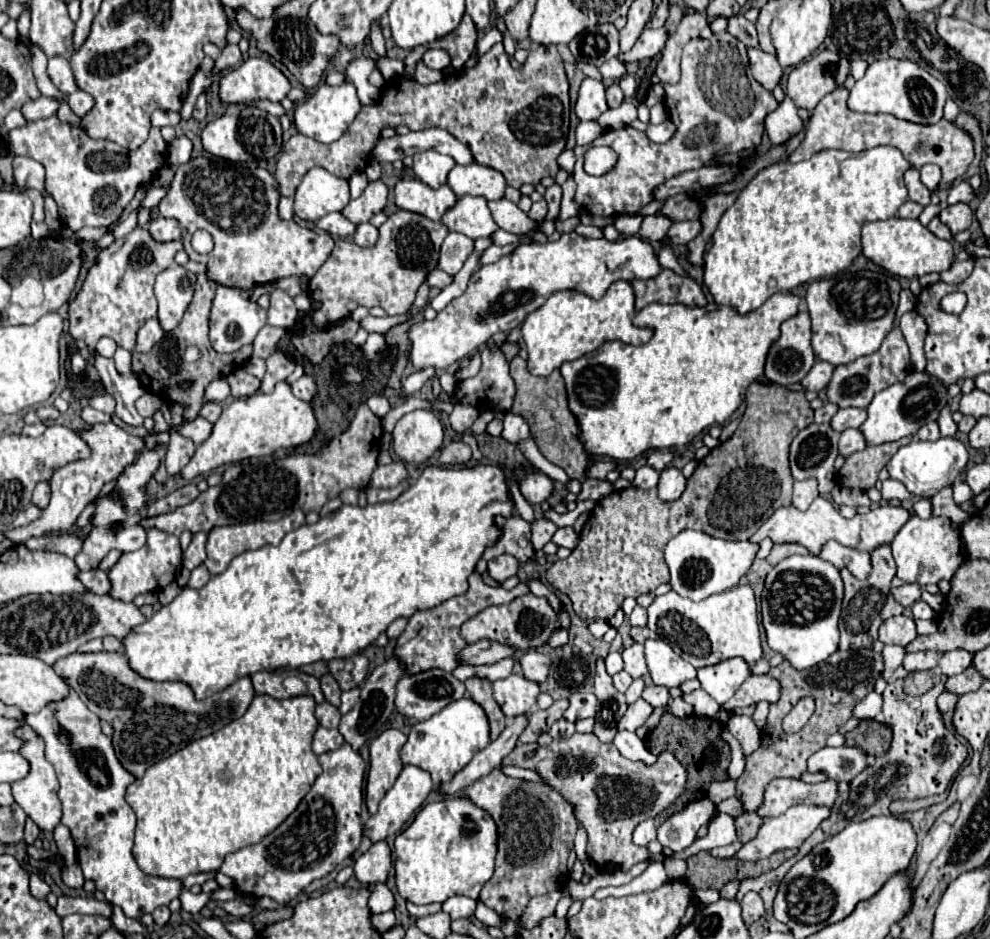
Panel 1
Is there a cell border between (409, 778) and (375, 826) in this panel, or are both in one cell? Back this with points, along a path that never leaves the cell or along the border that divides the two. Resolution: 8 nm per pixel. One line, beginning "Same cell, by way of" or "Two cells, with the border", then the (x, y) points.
Same cell, by way of (388, 800)

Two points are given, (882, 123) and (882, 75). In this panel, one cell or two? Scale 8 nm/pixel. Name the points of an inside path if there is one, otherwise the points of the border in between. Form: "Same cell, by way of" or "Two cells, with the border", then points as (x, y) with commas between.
Two cells, with the border (850, 90), (847, 106), (855, 112), (887, 113), (901, 120), (921, 124), (934, 124), (944, 117)

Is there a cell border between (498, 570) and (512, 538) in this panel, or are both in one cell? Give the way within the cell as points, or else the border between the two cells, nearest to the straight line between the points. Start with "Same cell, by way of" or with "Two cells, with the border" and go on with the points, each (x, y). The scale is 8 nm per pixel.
Two cells, with the border (488, 561), (492, 560), (493, 558), (496, 558), (497, 556), (501, 556), (501, 554), (510, 554), (511, 556), (517, 558), (517, 560), (520, 563)

